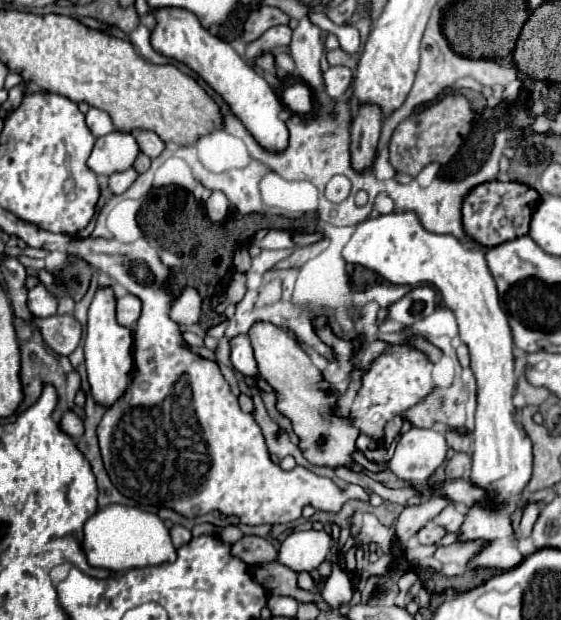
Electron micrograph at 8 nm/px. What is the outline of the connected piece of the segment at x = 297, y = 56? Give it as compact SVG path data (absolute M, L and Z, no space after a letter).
M299 20L299 26L293 30L289 46L301 78L315 90L315 94L319 94L319 90L323 88L323 78L319 68L319 58L323 54L321 30L309 20Z

